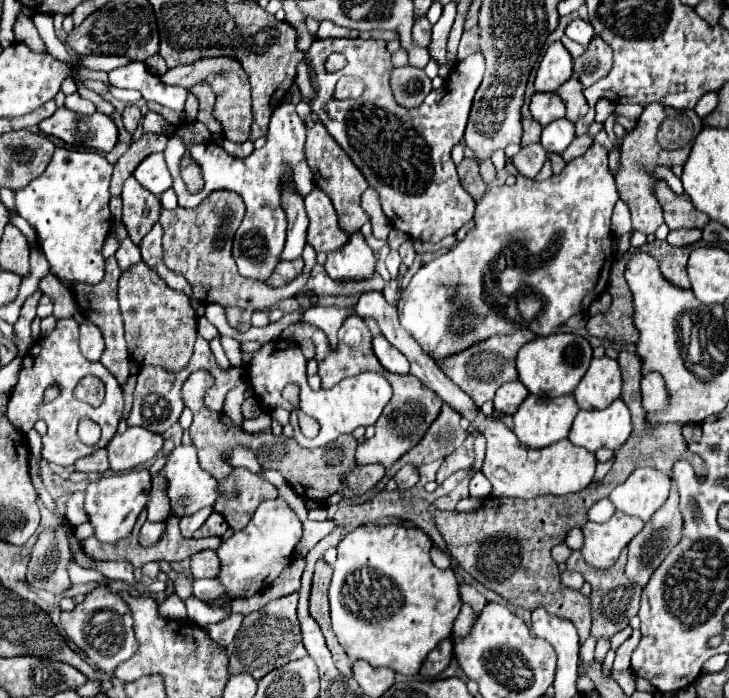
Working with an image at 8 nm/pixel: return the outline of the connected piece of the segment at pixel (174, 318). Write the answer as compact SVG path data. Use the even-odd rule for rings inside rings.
M137 263L119 279L119 305L125 321L129 357L137 367L153 365L165 371L181 371L187 365L197 337L197 313L185 293L169 289L153 269L145 263Z

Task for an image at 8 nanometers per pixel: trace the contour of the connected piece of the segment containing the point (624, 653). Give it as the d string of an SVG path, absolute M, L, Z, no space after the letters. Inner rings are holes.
M633 631L633 635L617 649L617 655L615 655L615 661L613 661L613 669L617 669L617 671L629 669L629 665L631 665L631 653L637 647L639 639L641 639L641 633Z

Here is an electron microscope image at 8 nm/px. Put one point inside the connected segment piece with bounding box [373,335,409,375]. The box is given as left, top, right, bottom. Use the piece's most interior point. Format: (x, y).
(391, 359)

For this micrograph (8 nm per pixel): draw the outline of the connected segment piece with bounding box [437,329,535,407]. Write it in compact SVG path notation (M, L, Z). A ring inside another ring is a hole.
M517 329L509 335L493 335L489 339L483 339L471 347L467 347L465 351L451 355L447 359L437 361L437 365L441 367L441 371L459 387L463 389L475 403L475 407L481 407L483 403L491 401L495 391L507 383L507 381L515 381L517 379L517 369L515 369L515 357L517 351L535 339L535 333L531 333L529 329Z

